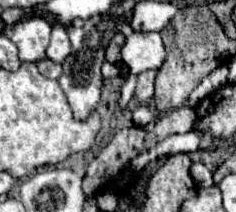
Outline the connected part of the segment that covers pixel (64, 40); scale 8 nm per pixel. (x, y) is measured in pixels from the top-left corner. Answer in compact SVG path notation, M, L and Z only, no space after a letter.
M53 26L51 32L51 42L47 48L47 58L51 58L53 62L63 62L71 52L71 44L69 44L69 36L67 30L61 26Z

